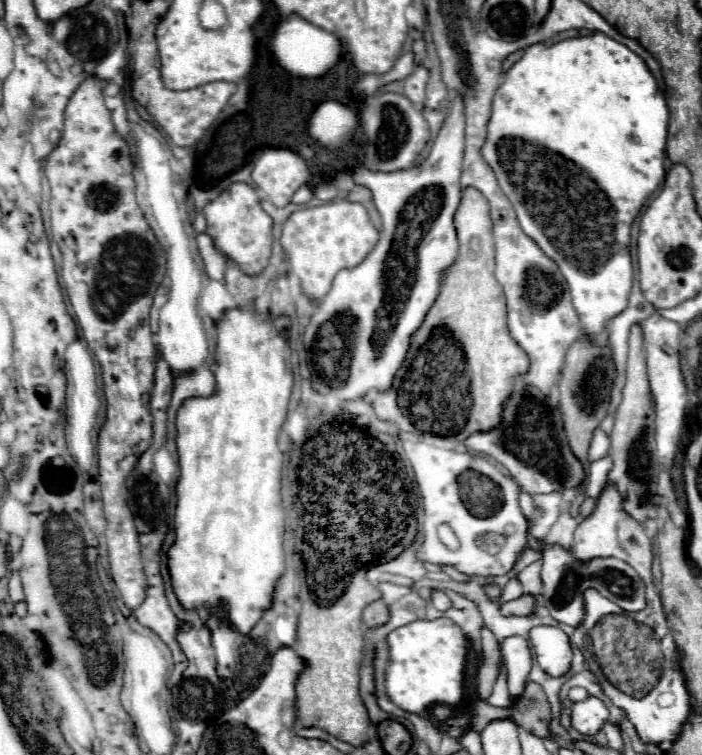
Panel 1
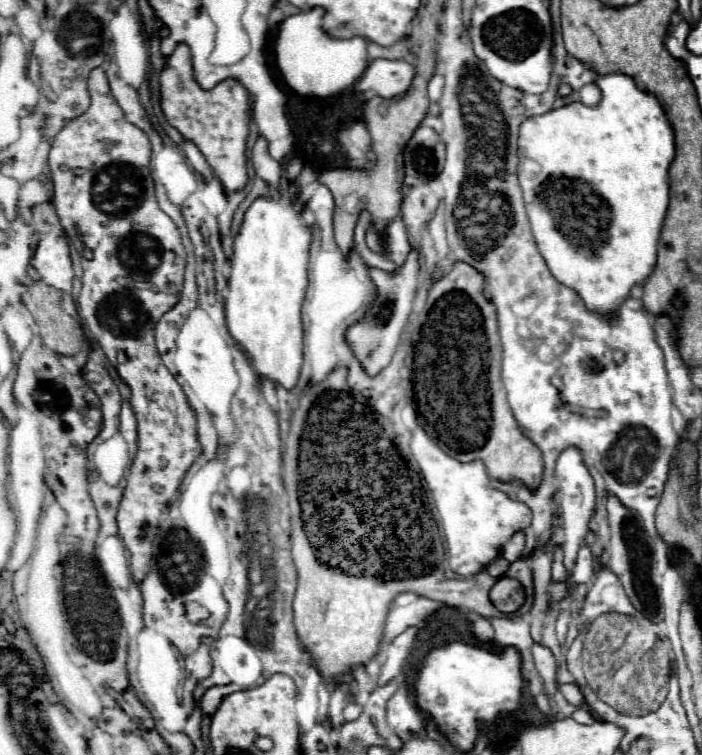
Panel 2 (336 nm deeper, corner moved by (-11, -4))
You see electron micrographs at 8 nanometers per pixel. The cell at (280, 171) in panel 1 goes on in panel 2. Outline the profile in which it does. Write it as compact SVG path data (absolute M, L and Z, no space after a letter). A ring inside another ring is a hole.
M260 136L252 148L252 162L256 168L256 174L266 180L270 186L278 188L280 184L280 162L276 162L266 148L266 140Z

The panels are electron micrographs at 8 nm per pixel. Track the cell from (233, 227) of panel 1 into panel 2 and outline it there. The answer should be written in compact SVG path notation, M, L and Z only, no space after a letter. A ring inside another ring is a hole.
M178 44L160 74L162 110L168 122L188 140L192 140L206 162L216 172L226 192L246 186L246 140L250 124L250 94L238 80L222 80L212 90L202 90L194 78L192 54L186 44Z

